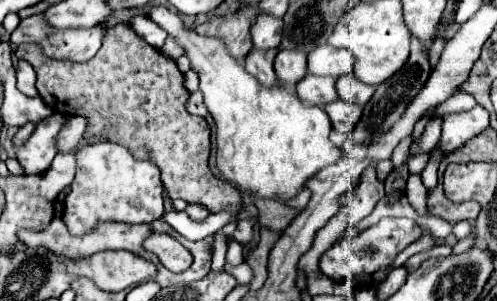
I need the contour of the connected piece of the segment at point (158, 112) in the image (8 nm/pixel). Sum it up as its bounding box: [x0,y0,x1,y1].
[16,24,242,214]

